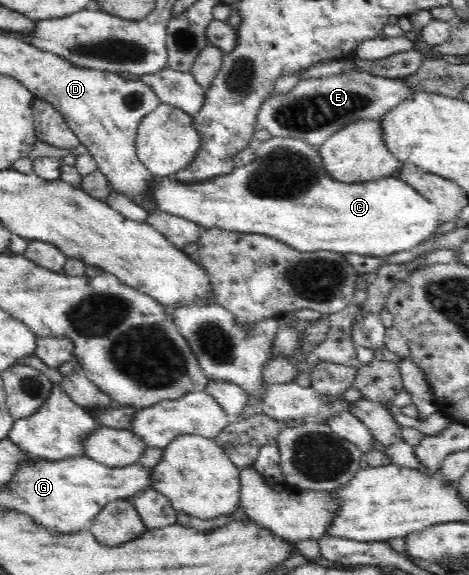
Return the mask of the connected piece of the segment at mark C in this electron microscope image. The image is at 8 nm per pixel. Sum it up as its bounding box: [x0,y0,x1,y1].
[144,138,440,257]

